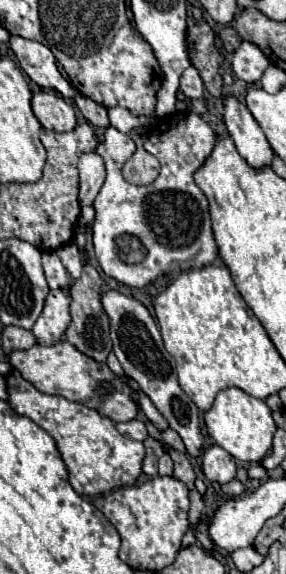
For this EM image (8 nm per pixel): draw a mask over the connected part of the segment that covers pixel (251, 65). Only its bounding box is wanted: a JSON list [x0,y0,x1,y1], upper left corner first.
[233,42,269,82]

